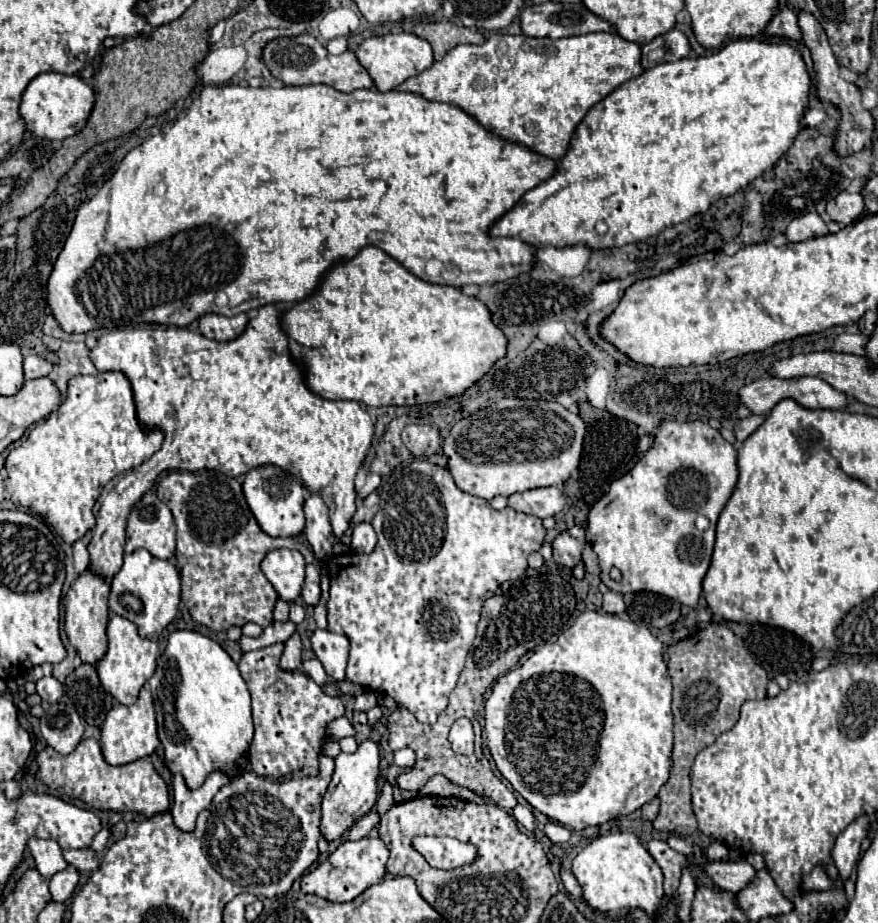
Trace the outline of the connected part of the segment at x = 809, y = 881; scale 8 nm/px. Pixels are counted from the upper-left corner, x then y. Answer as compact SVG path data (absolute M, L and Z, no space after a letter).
M816 866L812 870L812 874L802 880L802 884L806 890L828 890L832 886L832 882L830 882L830 878L826 878L826 870L822 870L822 866Z

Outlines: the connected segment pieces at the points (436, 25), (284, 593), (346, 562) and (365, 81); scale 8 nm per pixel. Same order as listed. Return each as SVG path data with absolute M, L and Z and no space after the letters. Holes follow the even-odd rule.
M450 20L416 24L414 34L430 42L436 60L442 60L444 54L458 44L484 44L484 40L486 40L480 32L474 32L466 26L458 26Z
M274 550L262 560L262 572L274 586L280 600L294 602L300 596L304 576L306 576L306 562L298 550Z
M414 460L410 466L404 466L400 470L394 470L392 476L388 478L388 482L380 488L380 510L374 516L372 524L374 530L378 534L378 544L370 554L344 554L344 558L338 556L330 556L326 560L326 572L330 578L330 596L326 602L326 610L328 610L328 630L342 634L350 640L350 660L348 660L348 668L346 668L346 678L350 682L360 684L364 690L370 692L382 692L392 696L398 704L402 704L404 708L408 708L420 722L426 724L434 724L438 720L438 716L446 710L448 706L448 696L454 690L458 676L464 668L466 656L472 648L472 642L476 638L476 626L480 620L480 612L482 612L482 604L486 598L490 598L504 582L518 580L524 576L526 568L528 568L528 556L536 550L540 550L546 530L542 526L540 518L528 516L528 514L520 514L512 508L504 508L504 510L494 510L490 506L488 500L478 498L478 496L470 496L466 492L462 492L454 480L452 474L438 466L432 464L428 460Z
M302 34L296 38L278 38L266 44L264 48L264 64L270 68L270 72L280 78L284 84L290 86L306 86L306 84L328 84L342 92L352 92L356 88L374 88L374 80L366 72L366 68L358 62L356 54L346 50L344 54L330 54L314 36ZM300 58L308 58L304 64L300 64Z

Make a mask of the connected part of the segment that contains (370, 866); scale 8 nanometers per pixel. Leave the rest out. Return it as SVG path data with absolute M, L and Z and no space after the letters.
M362 838L356 842L346 840L318 868L314 868L302 878L300 890L304 894L316 894L330 902L350 902L356 896L360 896L366 888L384 878L388 854L390 852L386 850L386 844L380 838Z

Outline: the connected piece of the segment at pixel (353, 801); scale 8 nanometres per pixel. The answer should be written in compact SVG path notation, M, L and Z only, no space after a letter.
M364 740L354 754L338 754L336 768L332 774L332 782L322 800L322 818L320 818L320 834L328 842L340 838L346 830L350 830L364 814L372 810L378 798L378 774L380 774L380 752L372 740Z

